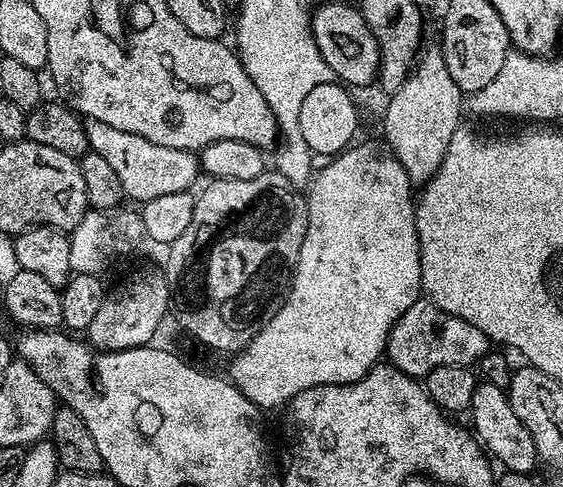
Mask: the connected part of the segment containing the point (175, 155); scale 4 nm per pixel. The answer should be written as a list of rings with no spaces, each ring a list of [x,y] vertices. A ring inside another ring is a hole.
[[[83,118],[83,127],[88,147],[96,154],[104,157],[120,177],[124,195],[142,204],[154,197],[165,196],[166,193],[188,191],[191,184],[200,175],[201,165],[194,151],[177,148],[166,148],[153,144],[144,137],[133,132],[121,132],[121,128],[109,128],[109,124],[101,124],[101,120]]]

